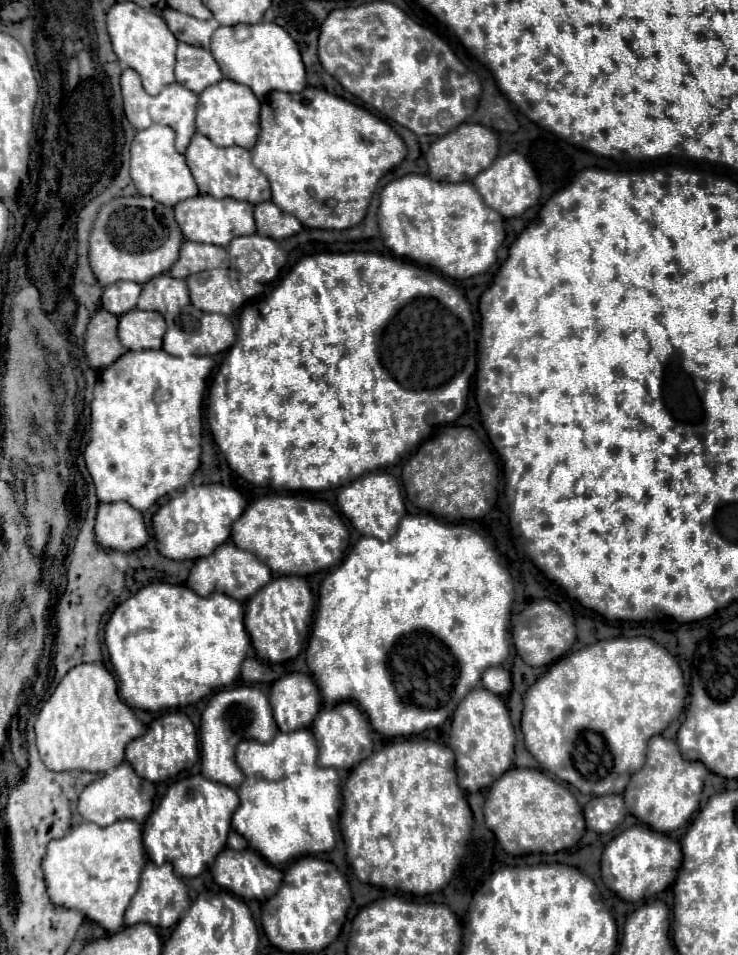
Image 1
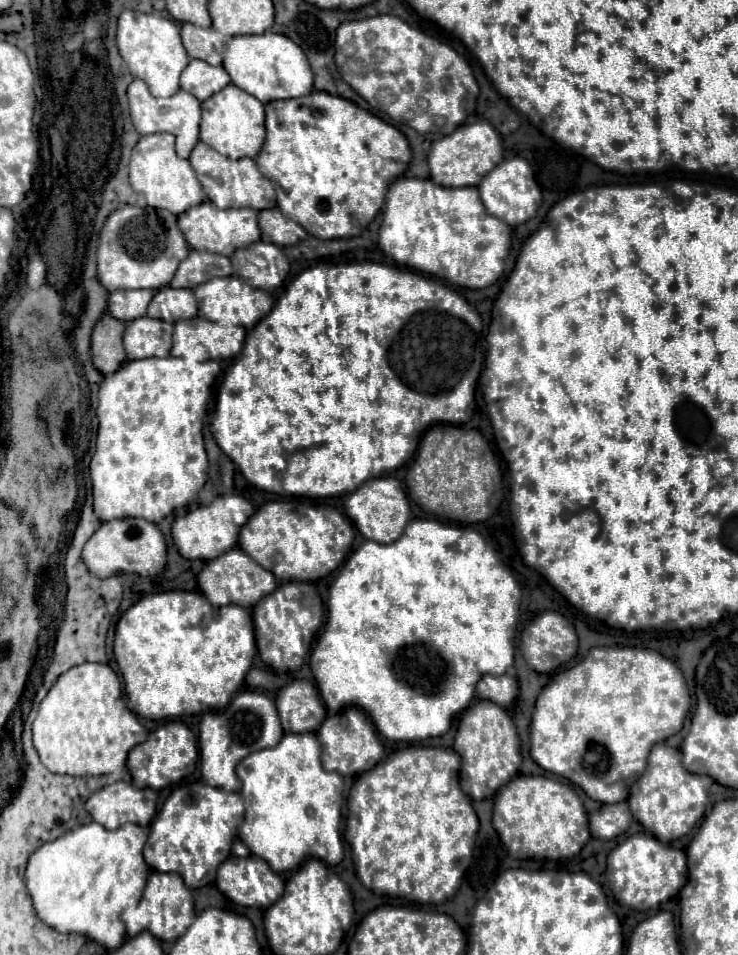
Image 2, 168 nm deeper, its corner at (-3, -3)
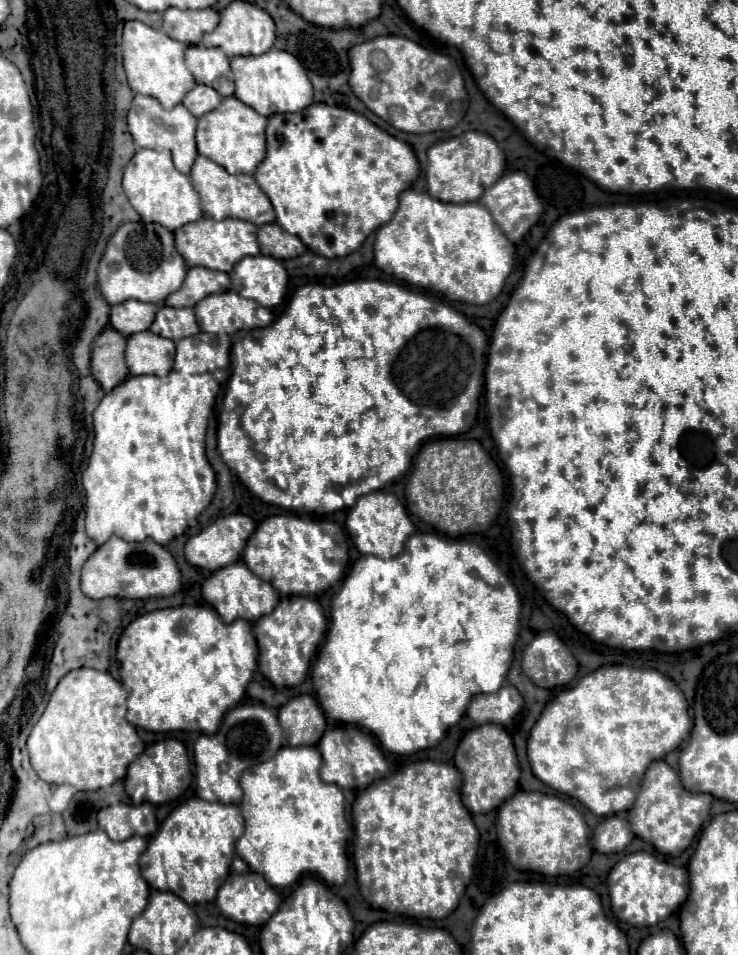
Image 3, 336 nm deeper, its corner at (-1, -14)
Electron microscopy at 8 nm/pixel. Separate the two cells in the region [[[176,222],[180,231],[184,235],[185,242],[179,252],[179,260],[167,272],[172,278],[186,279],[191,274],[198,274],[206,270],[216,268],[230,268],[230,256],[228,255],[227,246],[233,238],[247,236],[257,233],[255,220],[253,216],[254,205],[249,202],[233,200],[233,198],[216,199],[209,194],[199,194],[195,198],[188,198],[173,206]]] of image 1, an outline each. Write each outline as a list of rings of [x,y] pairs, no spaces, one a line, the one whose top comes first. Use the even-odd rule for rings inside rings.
[[[199,194],[173,206],[176,222],[185,241],[227,247],[233,238],[257,233],[253,216],[254,205],[233,198],[216,199],[209,194]]]
[[[185,241],[179,252],[179,260],[167,274],[172,278],[186,279],[198,272],[230,268],[230,259],[227,247]]]

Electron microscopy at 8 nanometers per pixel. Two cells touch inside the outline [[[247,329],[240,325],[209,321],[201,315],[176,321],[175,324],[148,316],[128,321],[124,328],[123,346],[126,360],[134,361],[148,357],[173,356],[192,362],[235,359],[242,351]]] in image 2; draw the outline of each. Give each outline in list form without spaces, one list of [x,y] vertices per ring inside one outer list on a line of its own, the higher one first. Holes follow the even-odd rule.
[[[197,314],[196,317],[175,322],[170,356],[192,362],[210,360],[220,362],[224,359],[235,359],[242,351],[246,332],[247,329],[240,325],[215,323]]]
[[[148,316],[128,321],[123,346],[126,360],[170,356],[174,324]]]

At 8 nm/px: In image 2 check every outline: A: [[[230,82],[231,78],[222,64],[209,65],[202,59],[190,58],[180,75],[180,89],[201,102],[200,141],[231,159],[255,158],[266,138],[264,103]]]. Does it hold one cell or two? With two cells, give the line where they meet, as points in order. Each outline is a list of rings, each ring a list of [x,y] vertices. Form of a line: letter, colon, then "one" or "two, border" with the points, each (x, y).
A: two, border (230, 84), (226, 84), (201, 102)

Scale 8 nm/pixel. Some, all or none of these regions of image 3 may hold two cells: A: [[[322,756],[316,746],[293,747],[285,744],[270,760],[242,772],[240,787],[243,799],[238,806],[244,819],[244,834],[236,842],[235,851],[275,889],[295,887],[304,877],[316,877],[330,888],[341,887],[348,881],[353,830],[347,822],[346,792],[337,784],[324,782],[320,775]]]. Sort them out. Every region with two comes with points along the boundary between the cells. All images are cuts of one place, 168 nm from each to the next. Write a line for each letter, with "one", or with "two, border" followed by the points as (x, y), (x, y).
A: one

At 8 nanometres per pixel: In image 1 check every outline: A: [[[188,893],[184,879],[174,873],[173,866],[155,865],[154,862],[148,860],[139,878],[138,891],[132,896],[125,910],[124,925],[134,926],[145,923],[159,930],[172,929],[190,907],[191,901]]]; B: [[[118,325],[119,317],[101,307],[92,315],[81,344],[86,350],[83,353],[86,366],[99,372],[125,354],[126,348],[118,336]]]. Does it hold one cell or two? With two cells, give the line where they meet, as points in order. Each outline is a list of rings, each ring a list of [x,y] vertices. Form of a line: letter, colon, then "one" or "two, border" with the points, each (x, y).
A: one
B: one

